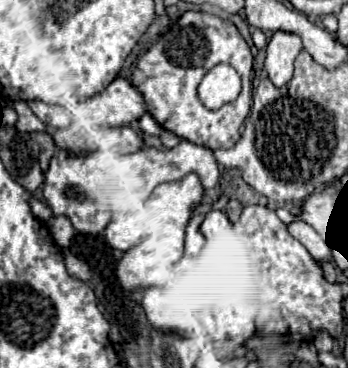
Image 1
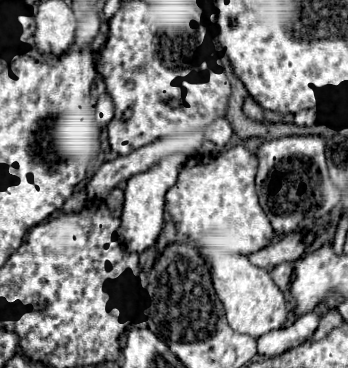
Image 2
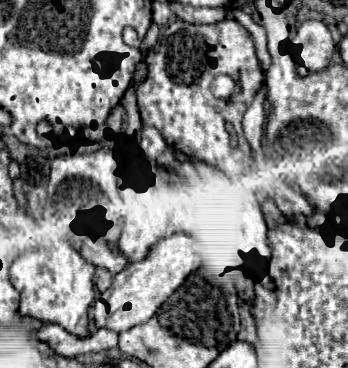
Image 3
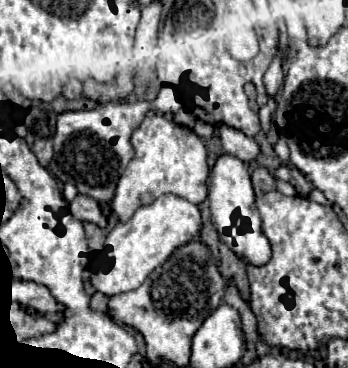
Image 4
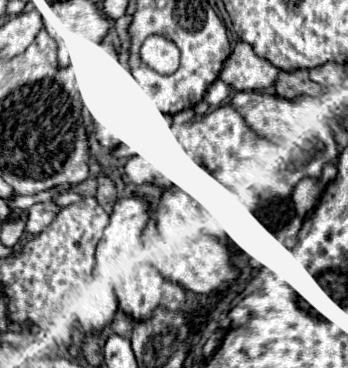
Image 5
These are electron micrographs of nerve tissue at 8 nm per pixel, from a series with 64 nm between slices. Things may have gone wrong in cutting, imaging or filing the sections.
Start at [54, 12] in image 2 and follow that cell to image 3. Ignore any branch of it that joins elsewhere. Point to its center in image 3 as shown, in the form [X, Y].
[312, 47]

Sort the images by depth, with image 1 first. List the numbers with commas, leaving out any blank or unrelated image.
1, 5, 4, 3, 2

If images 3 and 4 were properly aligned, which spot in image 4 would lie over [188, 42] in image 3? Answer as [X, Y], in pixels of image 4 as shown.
[195, 7]

